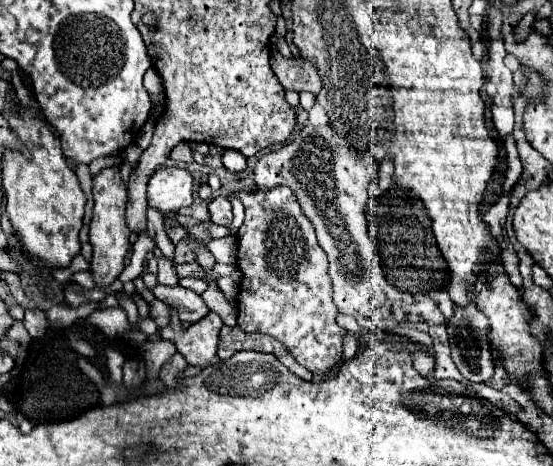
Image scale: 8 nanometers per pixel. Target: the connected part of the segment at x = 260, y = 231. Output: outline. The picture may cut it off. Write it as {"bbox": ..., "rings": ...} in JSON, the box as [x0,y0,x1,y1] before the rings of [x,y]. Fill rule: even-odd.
{"bbox":[235,187,347,373],"rings":[[[275,187],[271,191],[251,191],[251,193],[235,193],[245,205],[245,221],[237,233],[239,253],[237,267],[243,271],[245,279],[241,283],[241,291],[237,295],[237,325],[247,333],[265,333],[273,335],[295,357],[299,365],[313,373],[325,373],[331,369],[339,355],[343,337],[347,331],[335,321],[339,311],[333,303],[333,283],[329,279],[329,261],[325,251],[315,239],[315,229],[311,221],[303,215],[293,191],[289,187]]]}

